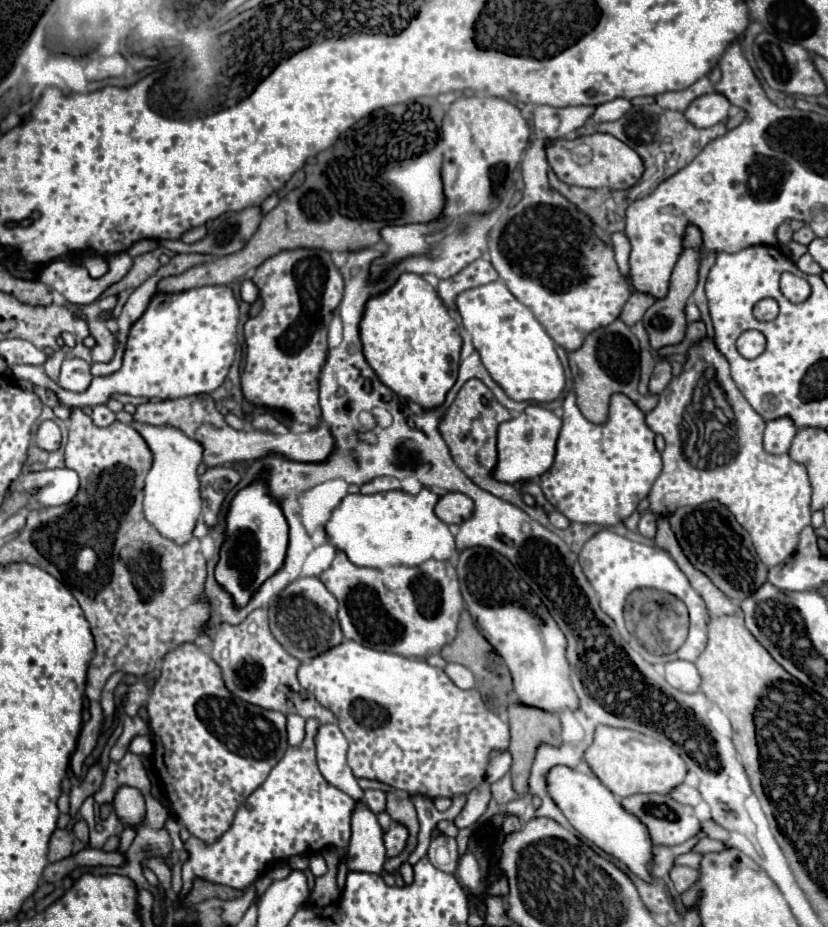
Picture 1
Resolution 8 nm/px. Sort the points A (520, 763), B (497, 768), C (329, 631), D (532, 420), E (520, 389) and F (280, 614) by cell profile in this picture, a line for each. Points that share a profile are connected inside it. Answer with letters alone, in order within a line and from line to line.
A
B
C F
D
E

